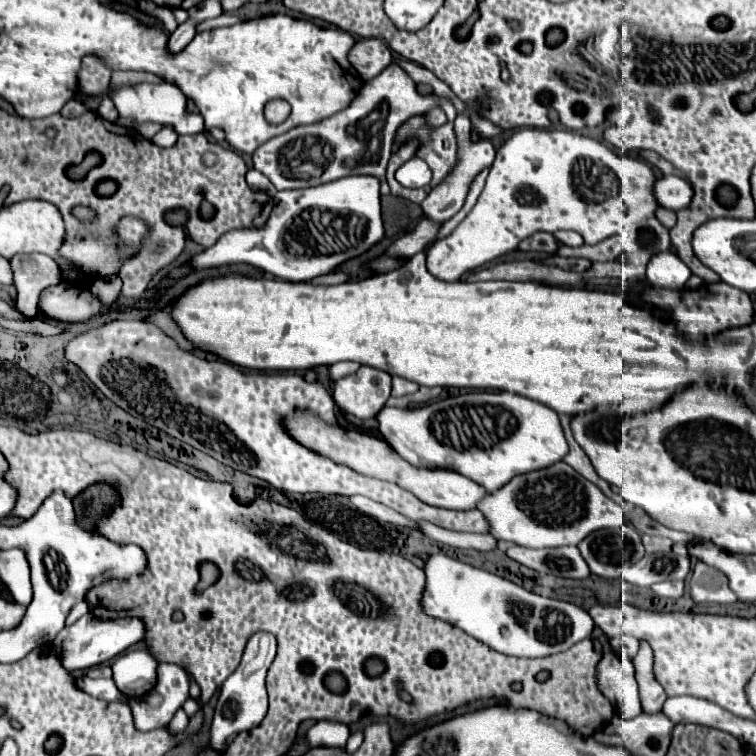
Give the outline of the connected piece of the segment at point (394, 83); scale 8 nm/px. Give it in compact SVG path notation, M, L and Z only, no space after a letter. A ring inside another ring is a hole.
M390 64L382 70L382 74L362 86L360 94L346 110L326 118L326 122L298 126L262 144L254 152L254 168L268 176L268 180L278 190L310 188L352 174L372 174L382 180L382 192L390 192L384 172L392 154L394 132L410 116L424 114L432 108L444 110L450 122L456 118L456 108L450 98L438 94L418 94L416 84L408 72L398 64Z

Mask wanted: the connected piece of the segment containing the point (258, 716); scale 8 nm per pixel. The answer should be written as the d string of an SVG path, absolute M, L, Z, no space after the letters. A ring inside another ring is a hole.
M257 632L250 638L242 662L238 666L238 670L224 682L220 698L218 698L218 710L214 714L214 722L212 722L212 748L218 752L226 750L226 738L230 738L232 734L240 734L244 730L252 730L256 728L264 716L266 716L266 708L268 708L268 698L266 698L266 672L272 664L277 652L277 641L272 634L267 632Z

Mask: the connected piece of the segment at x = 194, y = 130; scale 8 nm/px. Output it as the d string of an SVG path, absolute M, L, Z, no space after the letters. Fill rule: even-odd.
M138 84L138 86L126 86L112 92L112 100L116 104L116 110L120 118L132 120L136 126L142 126L144 122L158 122L164 126L172 126L180 136L192 136L204 132L204 122L198 112L188 112L188 100L186 96L172 84Z

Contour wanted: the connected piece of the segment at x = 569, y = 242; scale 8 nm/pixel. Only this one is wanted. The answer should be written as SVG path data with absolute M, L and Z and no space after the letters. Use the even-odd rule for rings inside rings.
M566 230L556 232L556 238L558 238L562 244L566 244L566 246L582 246L582 244L584 244L584 242L582 242L582 238L580 238L580 234L566 232Z

